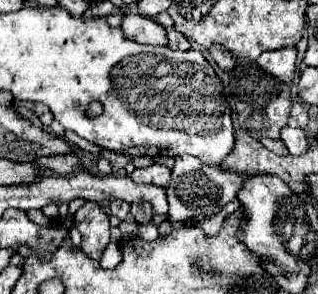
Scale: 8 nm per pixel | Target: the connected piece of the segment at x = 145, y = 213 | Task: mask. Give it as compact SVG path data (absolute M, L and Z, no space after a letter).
M135 203L135 205L131 205L131 215L135 217L135 221L139 225L147 225L147 223L153 221L153 209L147 203Z

